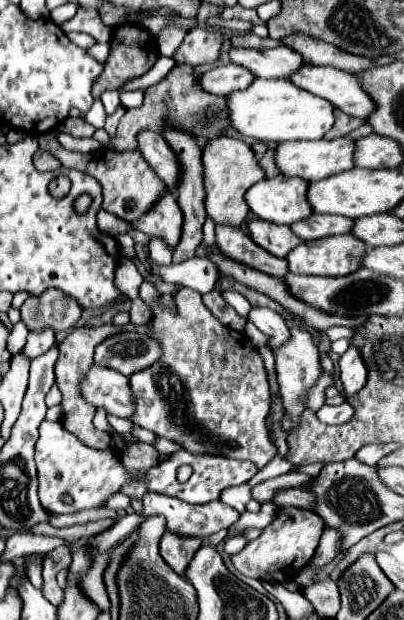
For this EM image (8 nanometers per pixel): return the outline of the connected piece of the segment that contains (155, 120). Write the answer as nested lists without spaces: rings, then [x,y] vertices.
[[[176,65],[166,79],[146,89],[144,103],[136,109],[126,109],[124,117],[120,119],[116,137],[112,139],[112,149],[118,151],[136,151],[138,149],[138,133],[142,129],[150,129],[162,133],[162,129],[172,127],[196,137],[200,149],[204,149],[206,141],[214,137],[222,137],[226,129],[230,129],[230,115],[226,109],[226,97],[204,93],[198,79],[194,77],[194,69],[190,65]]]

